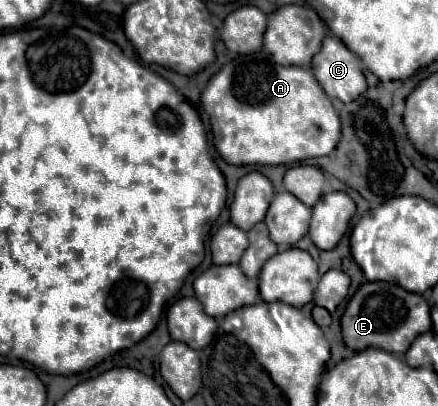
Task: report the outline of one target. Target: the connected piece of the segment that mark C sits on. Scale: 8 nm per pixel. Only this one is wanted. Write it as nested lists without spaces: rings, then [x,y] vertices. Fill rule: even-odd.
[[[333,35],[323,39],[321,51],[313,57],[311,69],[331,99],[349,103],[367,89],[365,75],[361,71],[361,59]]]

